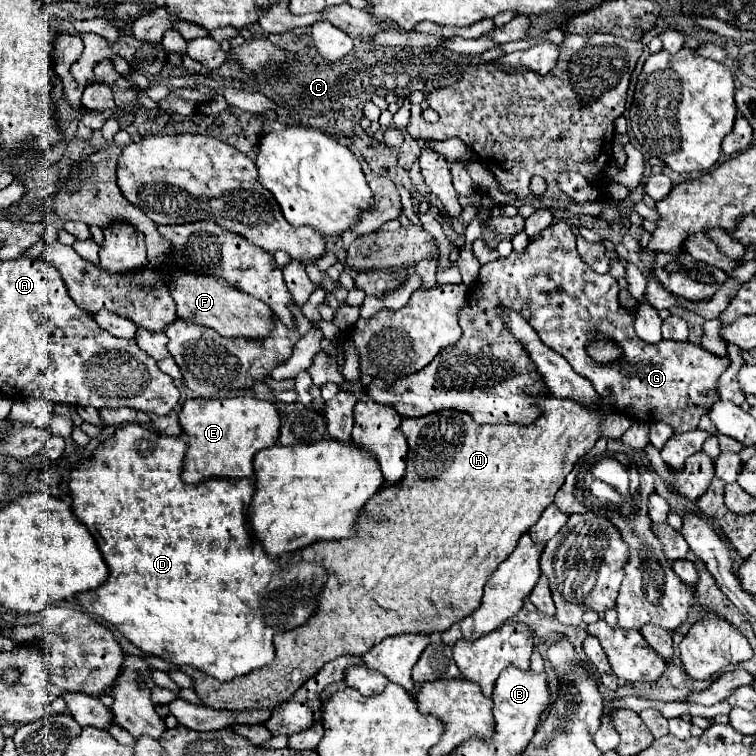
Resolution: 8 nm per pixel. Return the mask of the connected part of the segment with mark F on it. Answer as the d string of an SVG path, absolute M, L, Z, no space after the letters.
M172 271L172 297L178 307L178 317L204 325L220 333L222 337L244 337L244 339L266 339L274 331L274 315L266 303L230 287L222 279L188 275L186 271Z

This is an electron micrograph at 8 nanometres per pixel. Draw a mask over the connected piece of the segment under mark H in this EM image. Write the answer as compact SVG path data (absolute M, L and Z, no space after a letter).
M536 395L532 401L542 409L542 417L524 427L514 423L478 425L470 413L458 409L402 419L402 431L410 447L406 475L394 485L384 485L376 499L366 503L366 511L362 511L362 519L358 519L360 533L356 537L318 541L298 551L298 559L322 557L328 569L328 583L320 593L318 615L314 615L310 623L274 637L276 659L270 665L228 683L208 681L208 675L202 675L202 671L182 665L180 671L196 681L194 689L204 705L230 711L264 707L272 711L278 703L290 699L306 679L314 677L328 661L340 655L360 657L390 635L438 635L478 609L490 573L514 551L518 539L554 501L556 491L576 461L600 439L600 427L608 417L606 413L616 411L606 399L602 399L600 405L584 405L574 399Z

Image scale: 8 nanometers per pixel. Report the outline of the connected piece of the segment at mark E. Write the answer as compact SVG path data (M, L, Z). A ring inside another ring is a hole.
M248 395L226 399L188 399L180 411L180 425L188 435L184 459L186 483L204 479L248 479L254 475L254 455L278 443L280 413L272 401Z

